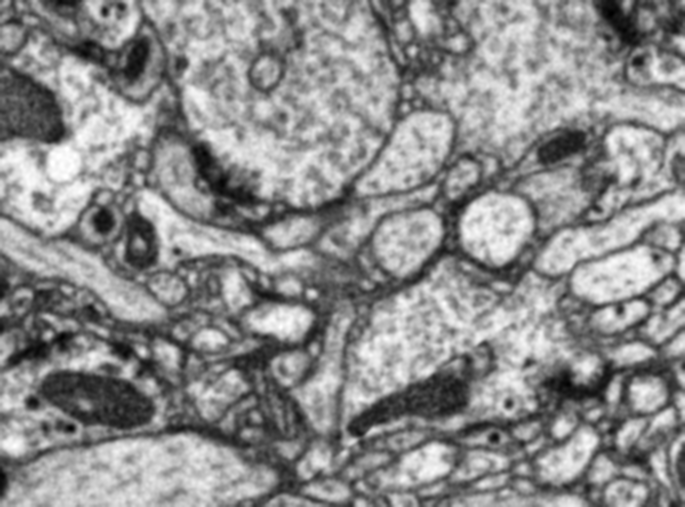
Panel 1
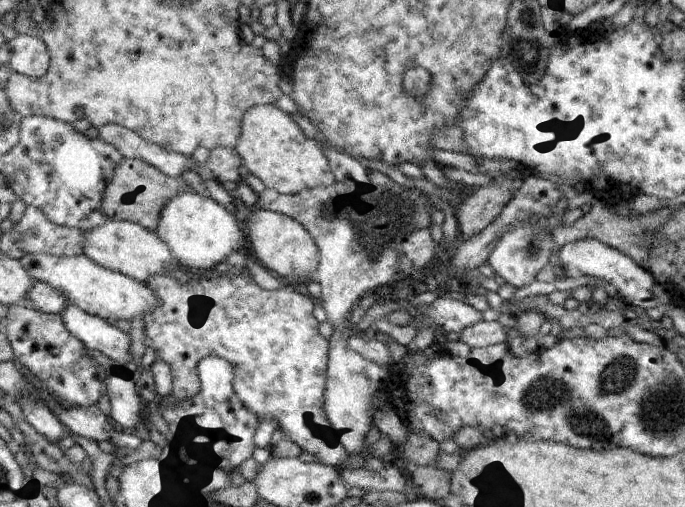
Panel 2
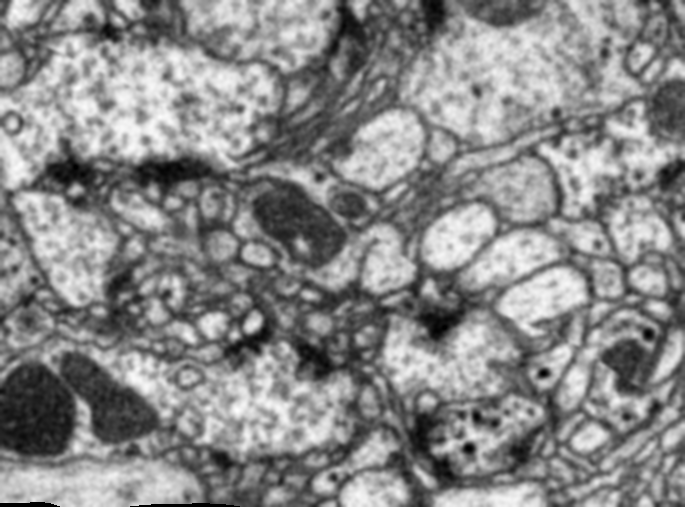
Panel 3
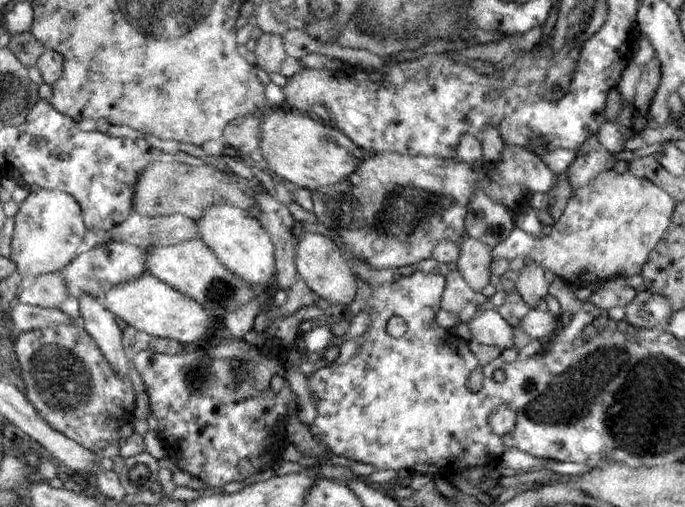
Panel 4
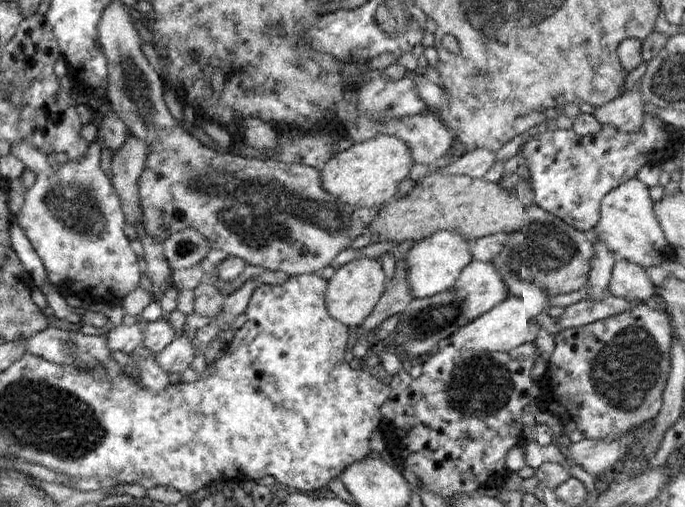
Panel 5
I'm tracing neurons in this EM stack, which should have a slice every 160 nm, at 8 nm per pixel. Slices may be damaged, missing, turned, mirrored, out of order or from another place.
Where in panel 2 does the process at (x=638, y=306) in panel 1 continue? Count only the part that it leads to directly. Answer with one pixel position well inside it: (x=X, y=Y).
(x=95, y=333)

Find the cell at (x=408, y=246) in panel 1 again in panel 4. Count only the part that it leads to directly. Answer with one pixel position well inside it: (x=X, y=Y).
(x=322, y=265)

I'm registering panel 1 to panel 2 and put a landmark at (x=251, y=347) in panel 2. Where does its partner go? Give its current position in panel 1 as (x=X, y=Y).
(x=426, y=353)

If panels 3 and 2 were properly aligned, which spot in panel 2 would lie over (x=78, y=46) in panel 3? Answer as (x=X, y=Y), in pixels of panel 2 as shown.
(x=598, y=51)

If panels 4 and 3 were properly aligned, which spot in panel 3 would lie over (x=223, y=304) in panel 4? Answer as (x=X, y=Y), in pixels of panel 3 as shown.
(x=474, y=310)

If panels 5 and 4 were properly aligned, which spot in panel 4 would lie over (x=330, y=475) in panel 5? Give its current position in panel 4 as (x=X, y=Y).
(x=348, y=472)

